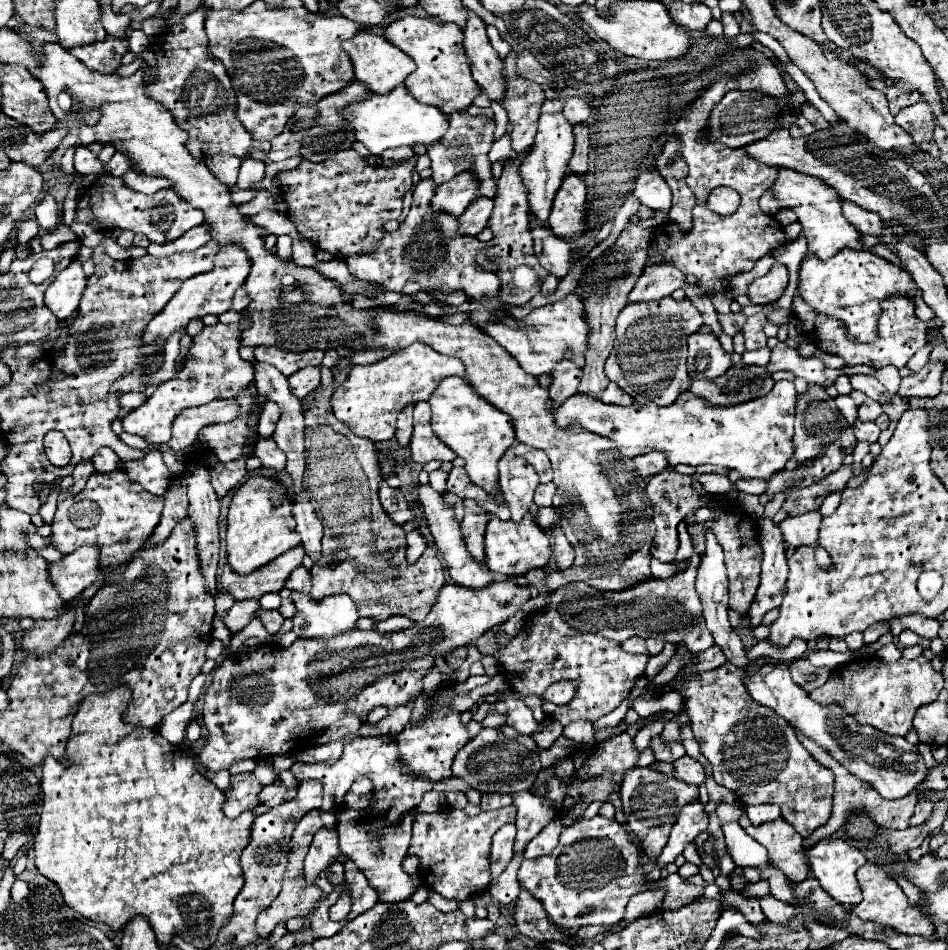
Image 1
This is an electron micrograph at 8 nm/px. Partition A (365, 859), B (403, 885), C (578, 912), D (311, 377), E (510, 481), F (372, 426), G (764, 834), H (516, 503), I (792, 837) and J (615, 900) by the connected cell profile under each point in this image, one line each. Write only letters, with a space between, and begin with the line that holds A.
A B
C J
D
E H
F
G I

